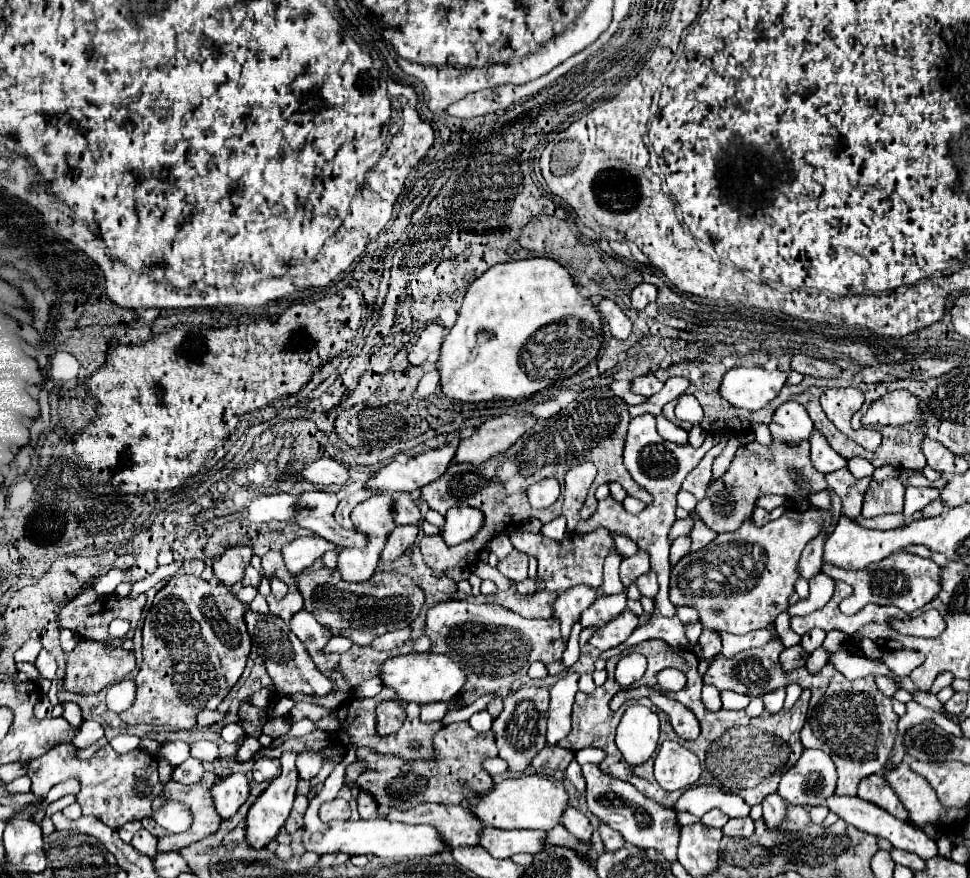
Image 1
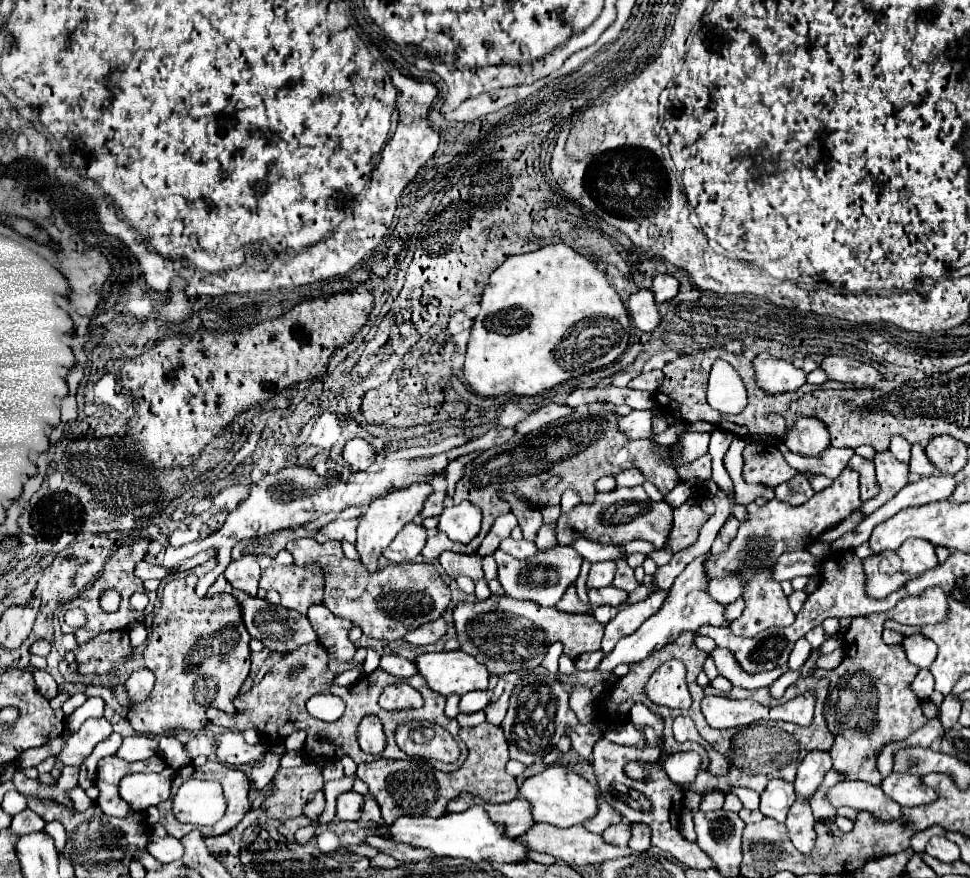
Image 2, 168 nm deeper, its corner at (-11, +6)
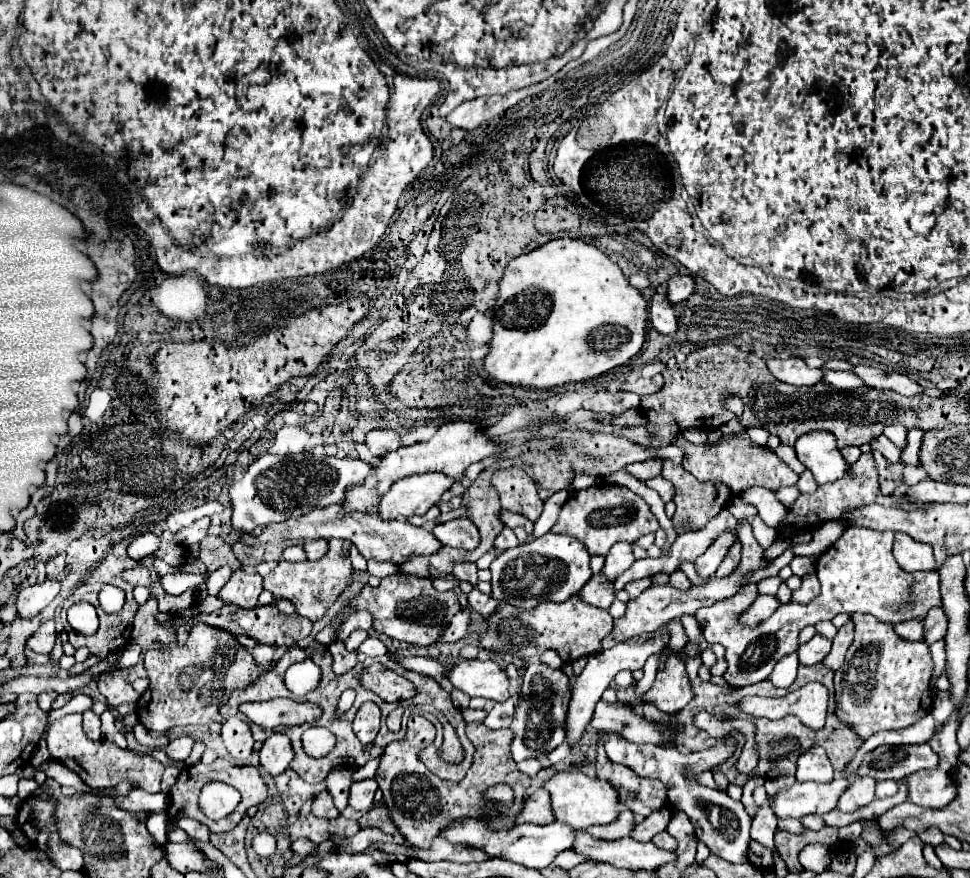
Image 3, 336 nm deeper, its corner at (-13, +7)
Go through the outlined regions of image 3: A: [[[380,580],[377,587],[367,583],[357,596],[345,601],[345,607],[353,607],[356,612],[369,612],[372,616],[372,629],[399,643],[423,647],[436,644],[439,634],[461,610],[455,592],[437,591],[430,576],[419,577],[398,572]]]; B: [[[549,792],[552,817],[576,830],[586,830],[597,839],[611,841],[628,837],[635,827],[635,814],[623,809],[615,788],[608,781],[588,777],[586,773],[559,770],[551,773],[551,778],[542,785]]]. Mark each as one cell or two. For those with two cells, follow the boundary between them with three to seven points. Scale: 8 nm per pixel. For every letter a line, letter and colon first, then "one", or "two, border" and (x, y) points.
A: one
B: two, border (622, 808), (610, 822), (594, 824), (586, 830)

